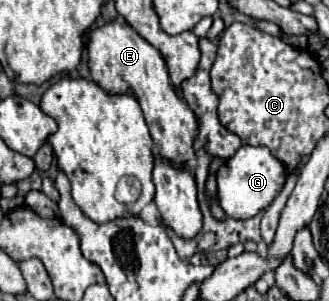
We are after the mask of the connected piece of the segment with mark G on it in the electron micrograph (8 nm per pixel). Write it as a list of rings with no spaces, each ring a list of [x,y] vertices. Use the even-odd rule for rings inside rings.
[[[241,147],[231,159],[227,159],[217,171],[217,199],[221,209],[231,219],[251,219],[279,195],[287,179],[287,169],[271,155],[267,147]]]

